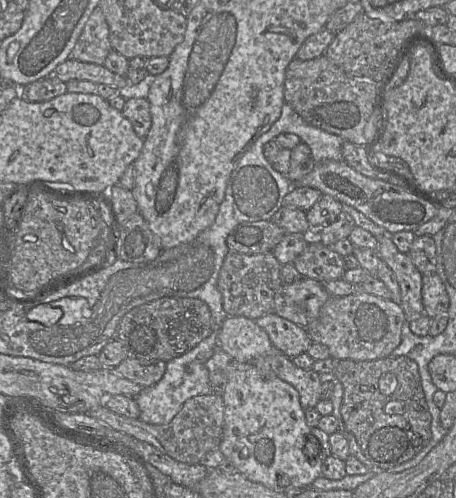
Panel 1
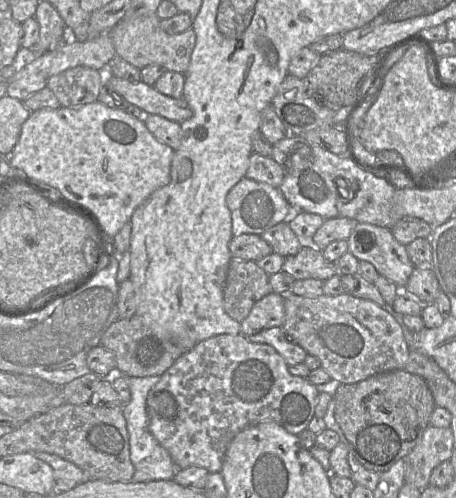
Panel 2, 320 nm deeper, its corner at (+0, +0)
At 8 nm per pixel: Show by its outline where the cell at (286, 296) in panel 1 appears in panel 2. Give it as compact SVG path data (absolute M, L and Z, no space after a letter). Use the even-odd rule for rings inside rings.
M275 292L257 301L241 322L240 334L251 336L272 327L282 327L285 321L284 296Z

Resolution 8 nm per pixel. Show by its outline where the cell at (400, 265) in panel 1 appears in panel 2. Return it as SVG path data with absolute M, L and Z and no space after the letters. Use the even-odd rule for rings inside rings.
M356 223L347 239L348 251L359 261L370 262L379 275L404 288L415 266L406 246L399 243L390 228Z

